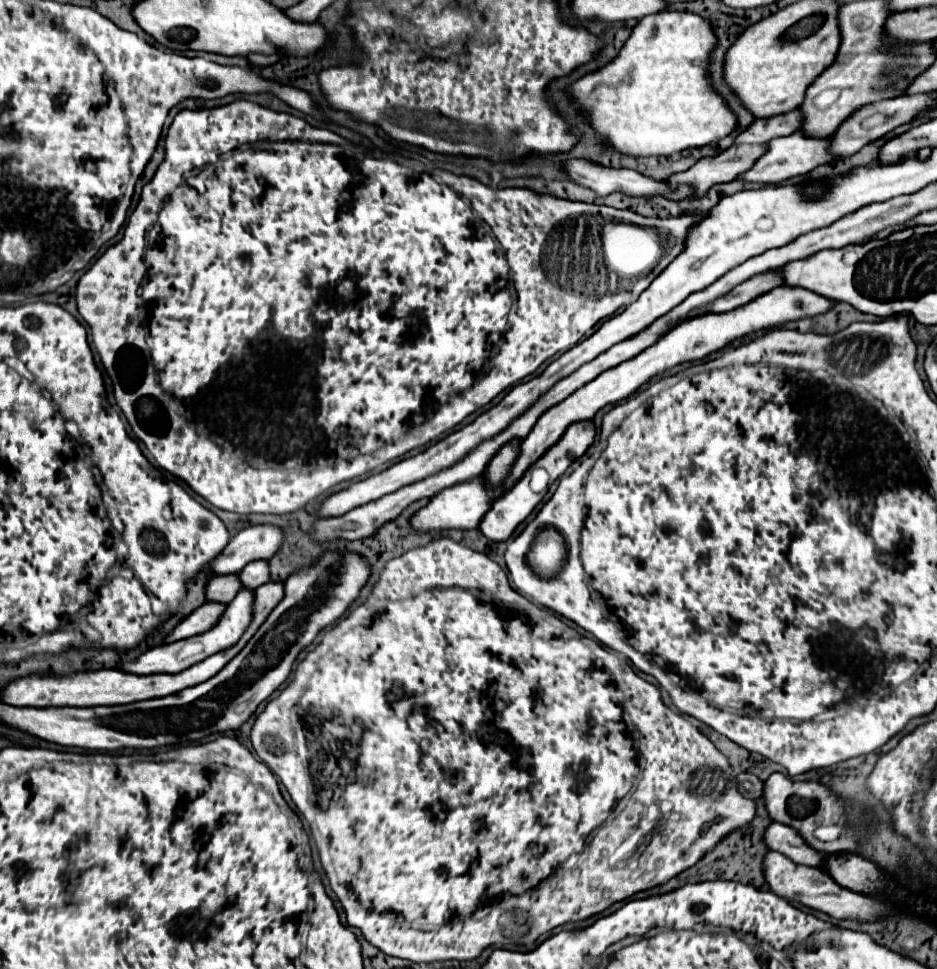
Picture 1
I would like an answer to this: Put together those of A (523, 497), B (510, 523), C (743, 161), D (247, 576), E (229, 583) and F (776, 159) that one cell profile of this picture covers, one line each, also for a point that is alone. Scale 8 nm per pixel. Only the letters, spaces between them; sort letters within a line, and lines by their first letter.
A B
C
D
E
F

